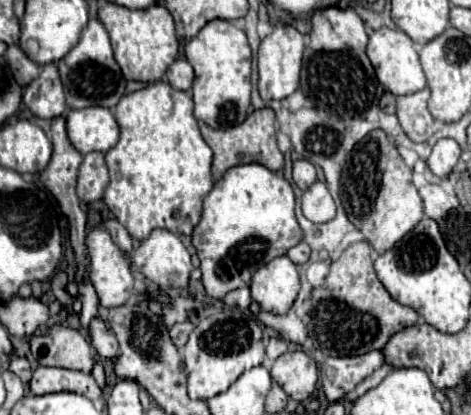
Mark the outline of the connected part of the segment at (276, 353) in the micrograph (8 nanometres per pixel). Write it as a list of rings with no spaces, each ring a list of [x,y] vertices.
[[[270,339],[268,341],[268,347],[266,347],[266,355],[274,361],[274,359],[278,359],[282,353],[286,353],[286,349],[288,349],[288,345],[286,345],[286,341],[284,339]]]

